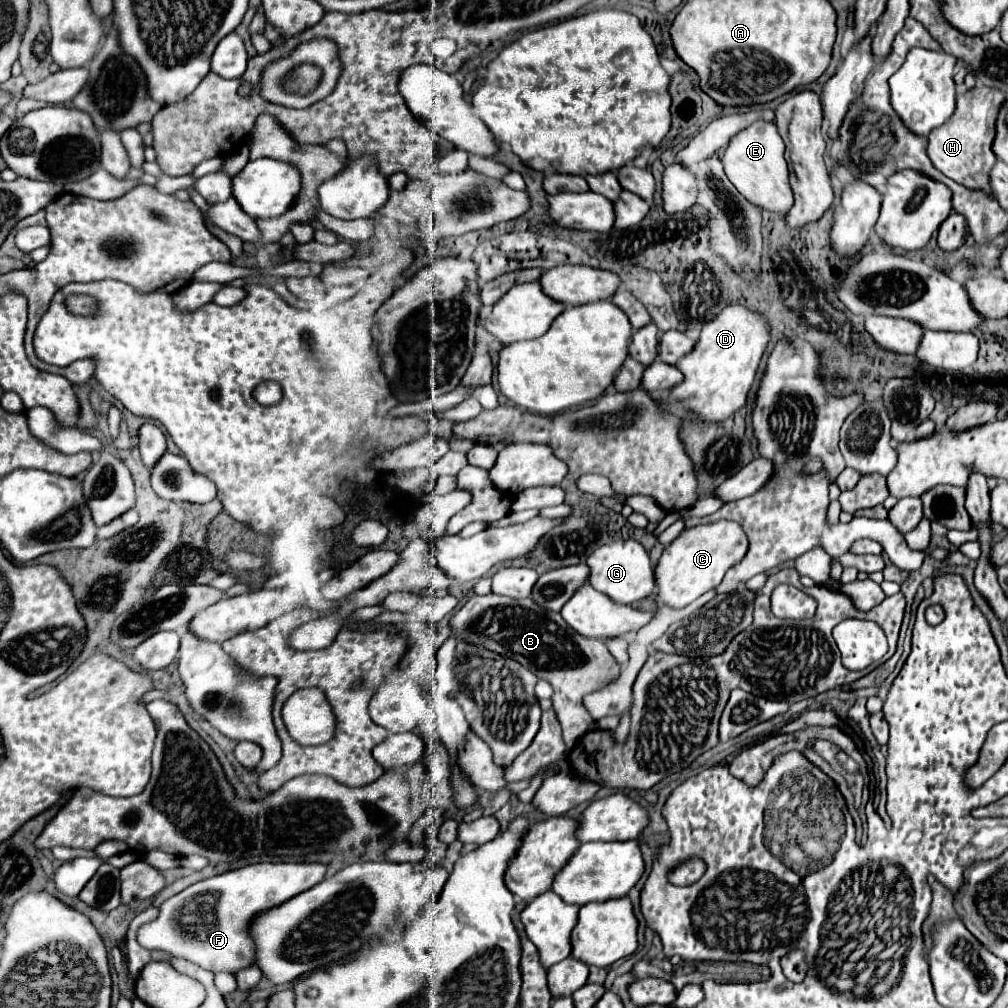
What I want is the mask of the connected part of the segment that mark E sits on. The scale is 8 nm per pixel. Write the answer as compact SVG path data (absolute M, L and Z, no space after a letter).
M756 121L738 135L732 137L732 141L726 147L726 153L722 157L726 177L730 183L736 185L738 191L742 191L742 197L750 201L752 205L786 213L792 205L792 191L788 185L788 163L784 159L784 141L776 131L774 123Z

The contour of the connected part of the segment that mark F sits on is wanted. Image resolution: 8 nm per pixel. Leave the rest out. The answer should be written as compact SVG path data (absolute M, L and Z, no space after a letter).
M254 863L214 875L190 885L160 905L160 915L138 929L138 943L162 949L176 957L192 959L196 965L218 973L236 973L254 963L254 941L248 933L250 919L290 897L314 887L326 875L324 863Z

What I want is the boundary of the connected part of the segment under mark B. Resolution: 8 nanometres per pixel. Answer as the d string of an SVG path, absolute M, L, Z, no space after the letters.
M494 593L482 597L474 595L460 609L456 609L454 617L450 619L450 629L458 641L482 645L494 653L510 657L530 669L538 679L552 685L552 703L568 749L572 749L594 723L592 715L582 705L582 697L602 689L620 675L620 665L600 639L582 637L570 629L570 625L566 625L560 613L542 609L532 599L510 599Z

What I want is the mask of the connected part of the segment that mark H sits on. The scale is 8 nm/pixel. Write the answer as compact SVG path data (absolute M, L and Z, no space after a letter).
M974 87L966 93L960 93L956 99L956 111L950 117L950 121L930 131L928 135L926 153L932 165L952 181L958 181L960 185L964 185L966 189L988 187L990 169L996 163L996 157L990 149L994 139L994 121L1002 101L1004 101L1004 95L992 87Z

